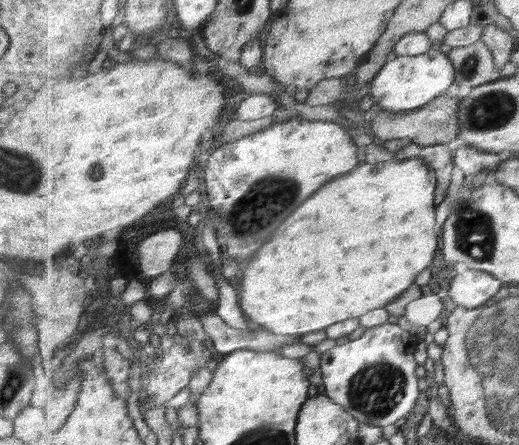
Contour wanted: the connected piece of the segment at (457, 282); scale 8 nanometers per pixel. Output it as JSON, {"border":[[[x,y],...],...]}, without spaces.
{"border":[[[469,269],[456,274],[451,283],[450,297],[458,307],[484,307],[500,294],[503,281],[490,272]]]}

